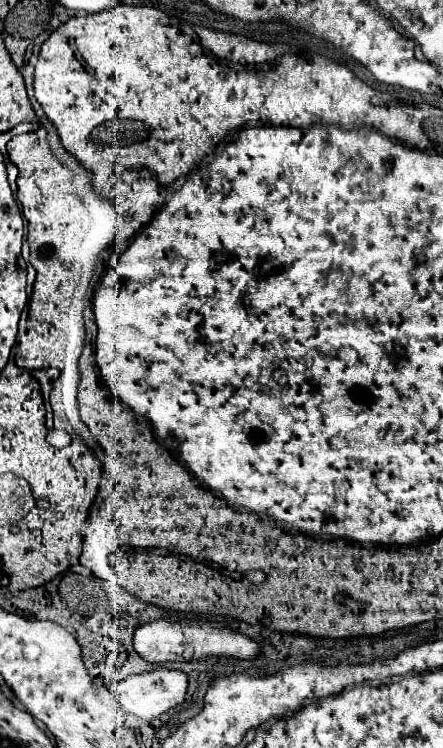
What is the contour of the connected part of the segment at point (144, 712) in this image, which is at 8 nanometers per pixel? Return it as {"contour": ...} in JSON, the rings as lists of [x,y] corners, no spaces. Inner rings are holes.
{"contour":[[[159,668],[159,670],[147,672],[147,674],[129,676],[129,678],[121,680],[121,682],[113,684],[111,686],[111,692],[117,698],[117,702],[123,706],[125,712],[129,712],[129,714],[133,714],[133,716],[137,716],[141,720],[151,720],[151,718],[161,716],[169,708],[181,704],[185,700],[187,686],[189,686],[189,678],[183,672]]]}

